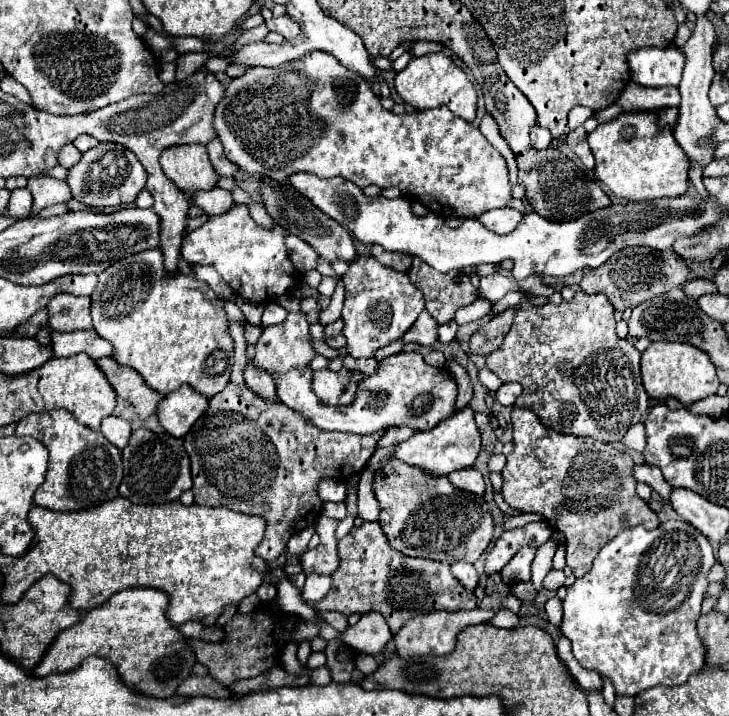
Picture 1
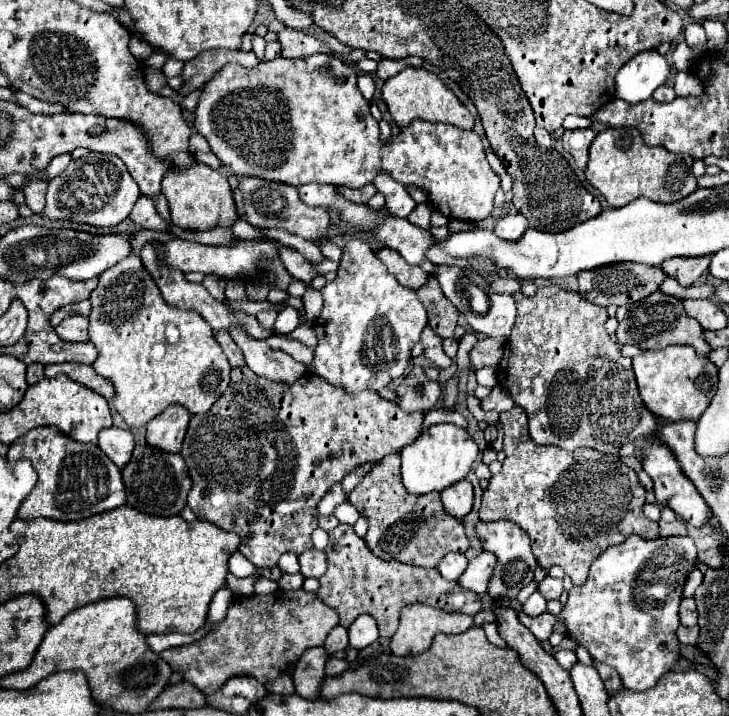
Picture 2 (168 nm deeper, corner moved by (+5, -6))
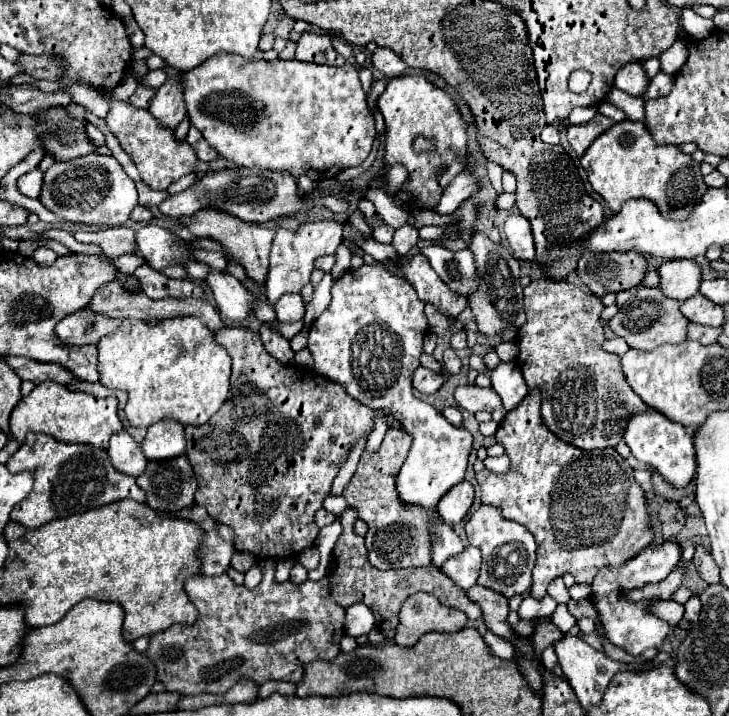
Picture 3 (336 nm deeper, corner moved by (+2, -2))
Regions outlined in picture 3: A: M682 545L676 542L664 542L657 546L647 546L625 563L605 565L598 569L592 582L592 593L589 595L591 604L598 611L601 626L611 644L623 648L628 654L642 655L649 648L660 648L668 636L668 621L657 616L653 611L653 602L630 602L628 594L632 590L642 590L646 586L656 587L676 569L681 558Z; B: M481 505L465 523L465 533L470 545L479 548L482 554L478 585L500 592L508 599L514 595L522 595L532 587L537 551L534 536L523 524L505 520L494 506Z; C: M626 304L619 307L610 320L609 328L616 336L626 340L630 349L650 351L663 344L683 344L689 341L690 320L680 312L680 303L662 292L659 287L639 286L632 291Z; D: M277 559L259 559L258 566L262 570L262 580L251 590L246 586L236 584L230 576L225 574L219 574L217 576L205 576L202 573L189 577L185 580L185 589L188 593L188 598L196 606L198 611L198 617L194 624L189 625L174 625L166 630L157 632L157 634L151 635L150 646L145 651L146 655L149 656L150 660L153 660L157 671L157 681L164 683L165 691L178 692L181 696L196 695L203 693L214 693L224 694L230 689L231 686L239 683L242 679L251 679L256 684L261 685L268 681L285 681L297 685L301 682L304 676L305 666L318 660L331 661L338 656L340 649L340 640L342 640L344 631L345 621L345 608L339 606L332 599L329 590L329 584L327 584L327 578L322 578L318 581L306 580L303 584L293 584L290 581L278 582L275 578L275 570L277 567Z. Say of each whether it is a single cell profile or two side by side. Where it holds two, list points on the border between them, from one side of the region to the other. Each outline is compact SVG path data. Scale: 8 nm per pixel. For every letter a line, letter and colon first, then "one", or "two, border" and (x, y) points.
A: one
B: one
C: one
D: one

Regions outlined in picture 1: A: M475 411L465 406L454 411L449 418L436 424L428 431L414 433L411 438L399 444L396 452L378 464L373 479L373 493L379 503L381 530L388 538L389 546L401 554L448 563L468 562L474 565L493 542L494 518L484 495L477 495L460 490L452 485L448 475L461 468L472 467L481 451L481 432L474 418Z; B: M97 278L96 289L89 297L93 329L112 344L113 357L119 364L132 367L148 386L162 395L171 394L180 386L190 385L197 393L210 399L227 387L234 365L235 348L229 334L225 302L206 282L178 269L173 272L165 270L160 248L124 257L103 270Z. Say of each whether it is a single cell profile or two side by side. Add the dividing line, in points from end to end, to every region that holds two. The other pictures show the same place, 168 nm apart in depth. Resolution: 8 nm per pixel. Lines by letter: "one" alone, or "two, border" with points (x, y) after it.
A: two, border (377, 471), (392, 458), (397, 458), (406, 463), (419, 466), (432, 474), (447, 475)
B: one

